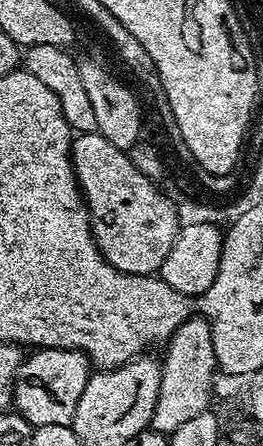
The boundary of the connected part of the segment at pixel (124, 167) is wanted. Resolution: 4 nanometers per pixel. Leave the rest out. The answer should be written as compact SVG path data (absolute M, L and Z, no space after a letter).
M86 131L73 138L70 158L80 192L84 194L84 204L88 206L92 240L98 245L104 260L122 273L157 274L182 226L182 219L176 216L175 205L156 188L159 186L153 180L147 179L145 175L138 173L138 169L134 169L134 161L130 161L127 151L120 151L110 145L110 141L106 141L106 137L96 131Z

